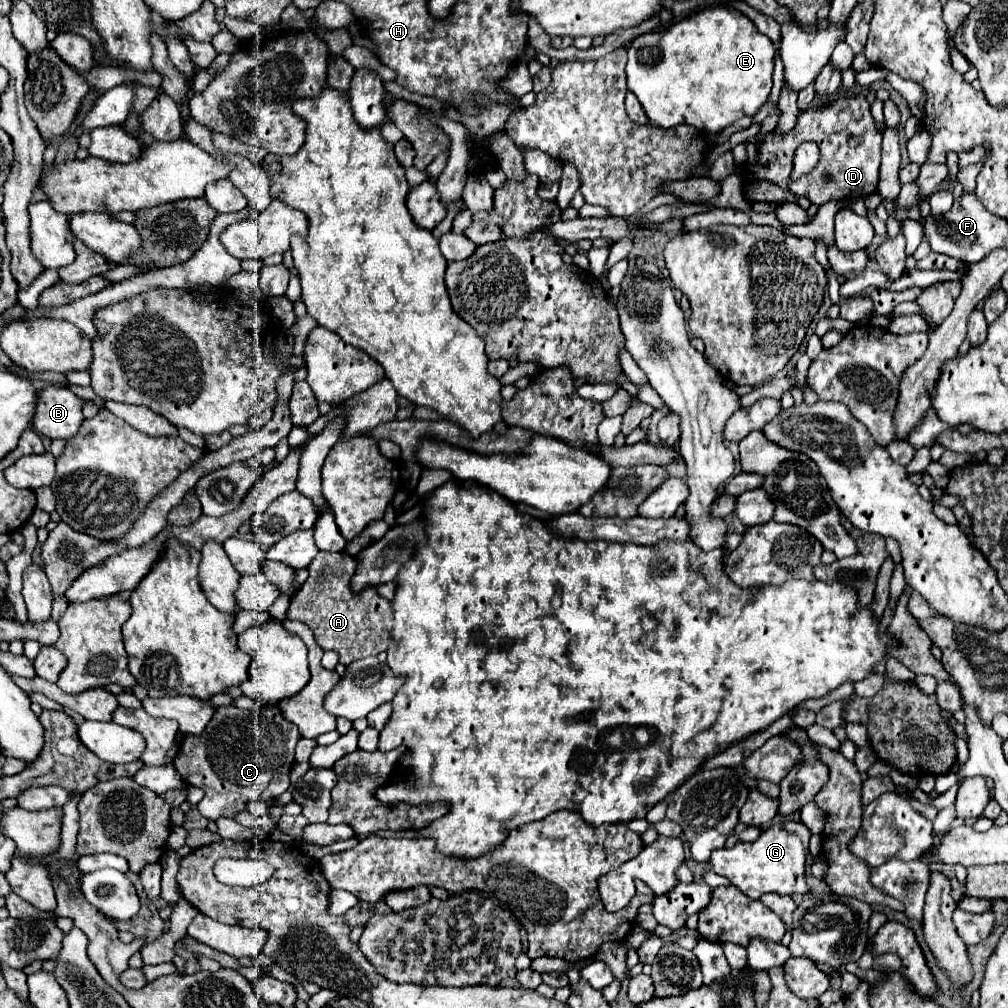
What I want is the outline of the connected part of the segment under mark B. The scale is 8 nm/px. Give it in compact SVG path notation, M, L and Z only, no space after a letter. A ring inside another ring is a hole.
M46 387L38 395L34 429L48 439L70 441L84 421L82 401L66 387Z

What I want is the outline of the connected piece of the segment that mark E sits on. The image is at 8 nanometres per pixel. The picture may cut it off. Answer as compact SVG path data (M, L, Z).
M712 5L698 13L688 15L676 25L636 37L628 49L628 89L642 103L650 123L662 129L676 125L694 125L698 129L720 131L740 117L754 117L768 101L772 89L776 45L756 29L756 25L732 5Z

